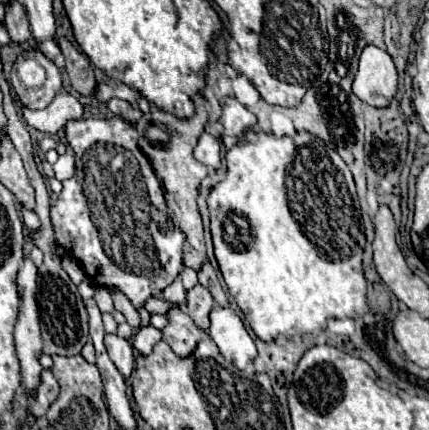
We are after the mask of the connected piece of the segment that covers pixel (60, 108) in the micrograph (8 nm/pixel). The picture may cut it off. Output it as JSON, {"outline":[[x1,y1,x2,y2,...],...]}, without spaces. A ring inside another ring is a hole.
{"outline":[[61,91,49,103,49,107,45,107,41,111,31,111,27,107,23,107,21,111,23,111,23,119,31,127,35,127,43,133,51,133,51,135,55,135,61,127,65,127,65,123,69,119,81,119,83,117,83,105,73,95,69,95,65,91]]}

